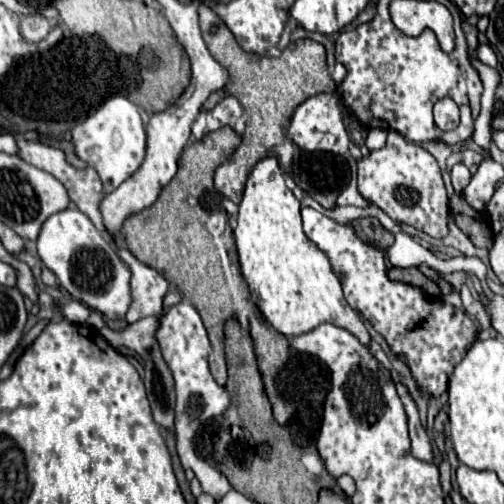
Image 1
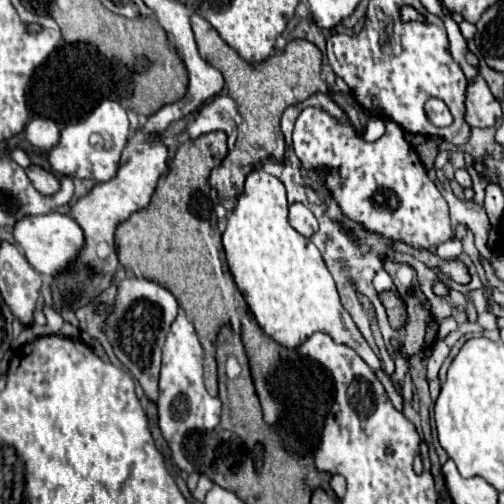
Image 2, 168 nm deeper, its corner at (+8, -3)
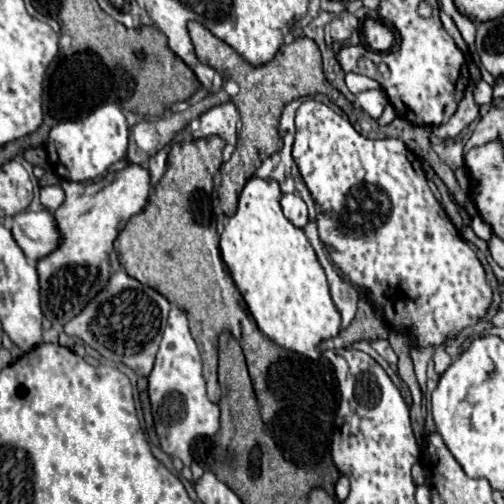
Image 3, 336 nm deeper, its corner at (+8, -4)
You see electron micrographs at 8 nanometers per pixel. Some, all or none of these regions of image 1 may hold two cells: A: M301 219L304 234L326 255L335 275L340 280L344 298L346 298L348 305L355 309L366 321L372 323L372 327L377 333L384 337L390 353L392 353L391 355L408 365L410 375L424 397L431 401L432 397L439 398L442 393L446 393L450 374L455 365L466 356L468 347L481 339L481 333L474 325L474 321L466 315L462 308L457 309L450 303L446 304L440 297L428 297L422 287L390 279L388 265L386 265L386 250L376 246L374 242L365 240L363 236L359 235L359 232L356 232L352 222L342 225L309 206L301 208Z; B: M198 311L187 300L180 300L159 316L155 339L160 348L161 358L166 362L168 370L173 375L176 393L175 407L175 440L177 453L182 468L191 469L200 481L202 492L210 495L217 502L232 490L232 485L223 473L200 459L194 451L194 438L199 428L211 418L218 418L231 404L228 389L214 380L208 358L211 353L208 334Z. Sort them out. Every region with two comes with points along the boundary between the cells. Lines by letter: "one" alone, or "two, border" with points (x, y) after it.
A: one
B: one

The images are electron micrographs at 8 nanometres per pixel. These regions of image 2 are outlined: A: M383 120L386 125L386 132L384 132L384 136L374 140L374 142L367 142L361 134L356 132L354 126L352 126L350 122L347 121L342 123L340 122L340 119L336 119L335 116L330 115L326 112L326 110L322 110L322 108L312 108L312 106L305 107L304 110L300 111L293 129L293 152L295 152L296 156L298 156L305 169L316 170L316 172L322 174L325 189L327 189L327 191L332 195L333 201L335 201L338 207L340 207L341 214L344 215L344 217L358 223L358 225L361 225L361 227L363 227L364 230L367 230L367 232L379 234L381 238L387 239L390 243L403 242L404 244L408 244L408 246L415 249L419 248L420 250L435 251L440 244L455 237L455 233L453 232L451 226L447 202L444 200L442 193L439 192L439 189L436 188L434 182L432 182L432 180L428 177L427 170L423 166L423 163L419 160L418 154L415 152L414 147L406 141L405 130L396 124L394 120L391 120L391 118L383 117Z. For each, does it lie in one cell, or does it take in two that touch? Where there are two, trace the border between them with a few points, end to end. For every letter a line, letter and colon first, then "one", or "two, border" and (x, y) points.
A: one

